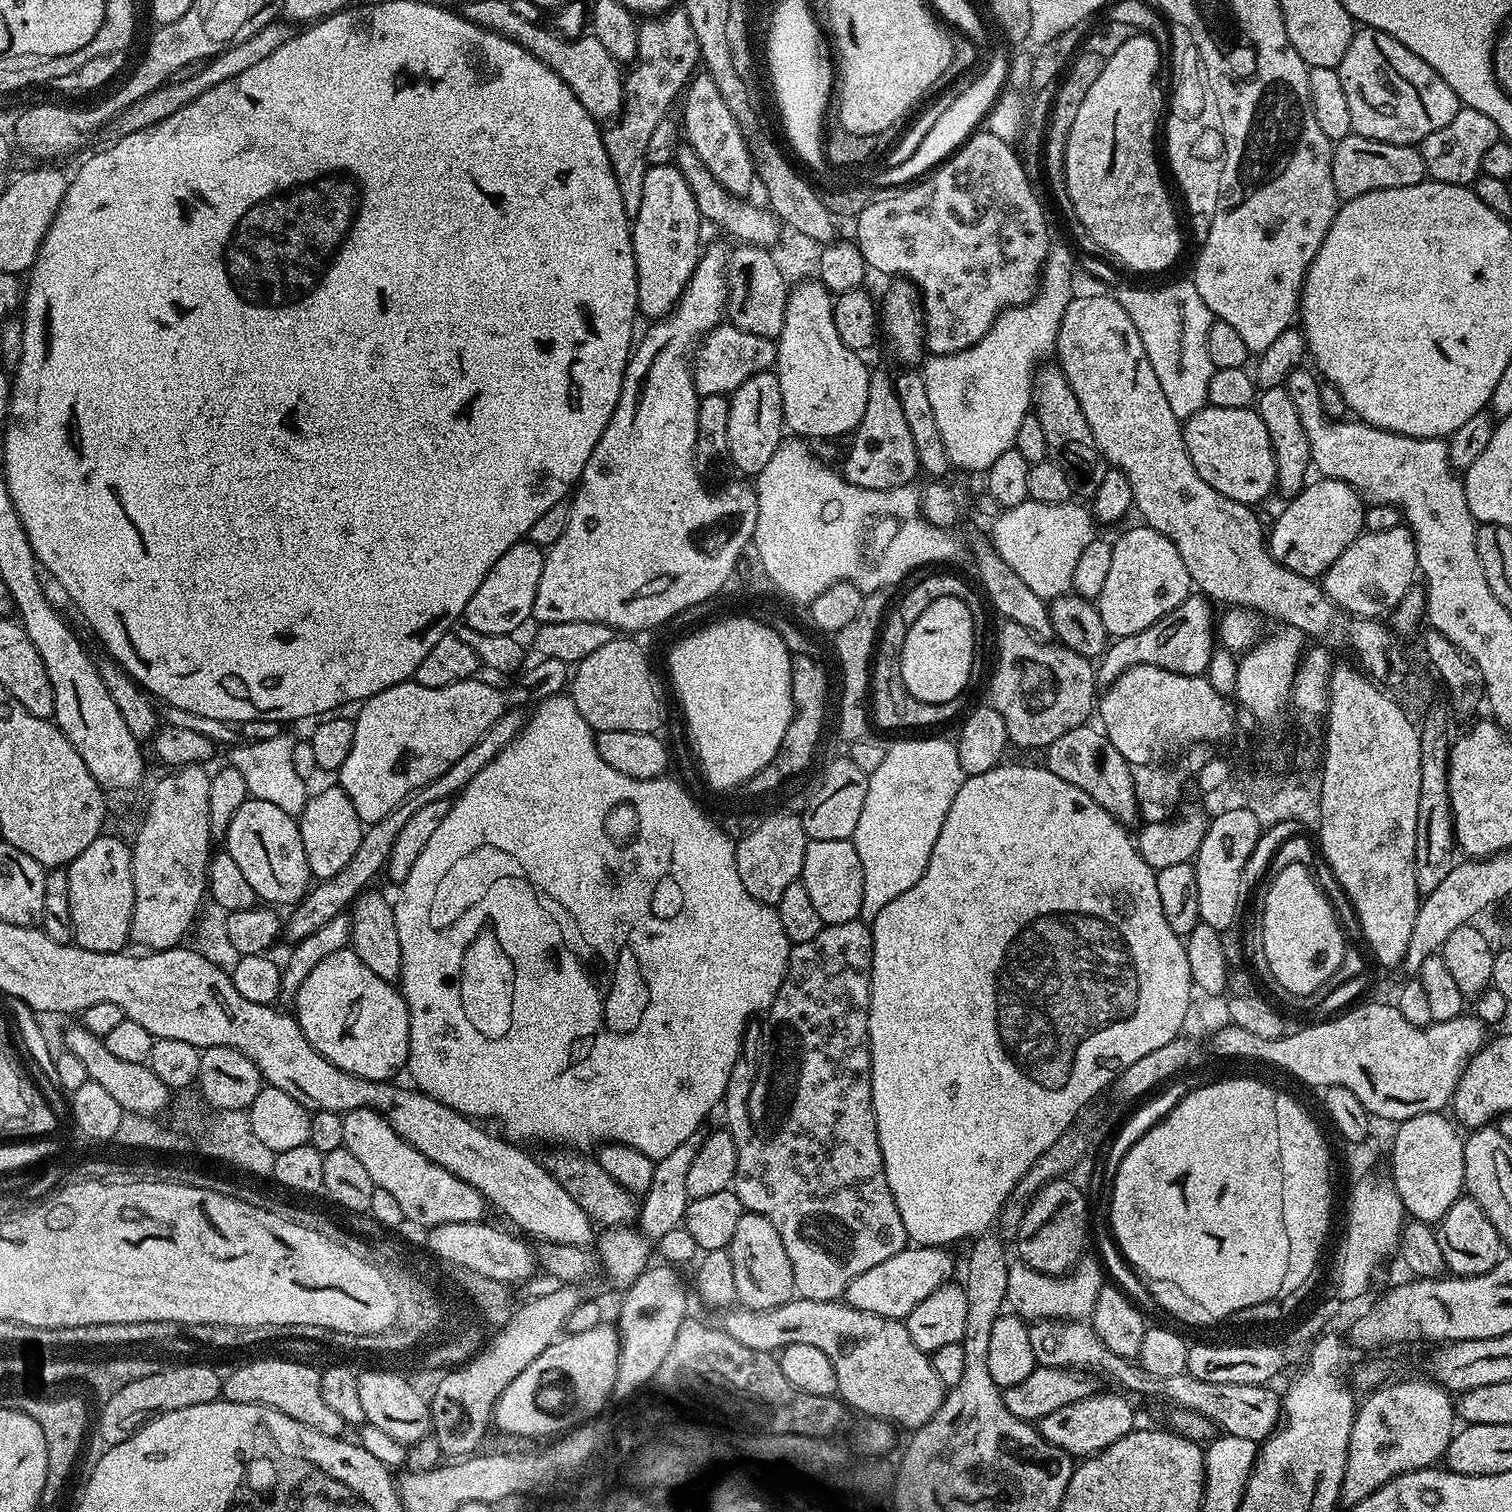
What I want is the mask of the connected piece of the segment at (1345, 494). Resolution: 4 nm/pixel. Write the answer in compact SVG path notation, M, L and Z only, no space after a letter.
M1316 478L1301 488L1297 496L1291 497L1280 512L1280 517L1273 522L1267 533L1268 553L1286 570L1302 574L1309 578L1323 577L1328 567L1365 531L1365 501L1341 480Z

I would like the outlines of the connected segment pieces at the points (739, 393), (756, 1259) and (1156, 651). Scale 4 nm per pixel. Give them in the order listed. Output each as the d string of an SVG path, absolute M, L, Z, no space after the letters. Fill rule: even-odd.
M769 370L754 374L754 378L746 378L746 382L738 386L738 390L730 393L728 413L730 430L727 455L732 456L732 464L738 471L748 475L745 477L755 477L762 466L766 466L766 462L774 458L774 450L778 450L786 436L782 390L775 371Z
M745 1211L744 1216L738 1218L738 1230L734 1230L730 1251L734 1262L736 1300L743 1307L769 1308L793 1299L796 1292L794 1270L786 1246L782 1246L782 1238L778 1230L774 1230L770 1218L758 1212Z
M1189 594L1170 614L1163 616L1154 626L1142 630L1133 636L1117 636L1104 649L1104 653L1099 657L1096 668L1096 679L1101 685L1107 686L1121 676L1125 670L1134 667L1136 664L1149 664L1158 666L1162 670L1170 670L1174 674L1186 674L1187 676L1203 676L1209 670L1208 663L1212 660L1212 640L1214 644L1214 612L1213 605L1209 603L1203 595Z

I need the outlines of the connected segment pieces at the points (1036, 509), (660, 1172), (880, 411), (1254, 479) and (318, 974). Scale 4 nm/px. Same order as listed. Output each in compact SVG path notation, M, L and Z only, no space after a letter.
M1026 499L1018 506L1006 508L995 517L990 542L997 554L1038 594L1045 602L1063 596L1071 589L1074 565L1082 555L1082 549L1090 546L1094 538L1094 517L1087 507L1075 502L1043 504Z
M701 1133L691 1135L690 1138L682 1142L677 1149L672 1150L670 1154L666 1154L666 1157L655 1163L654 1175L651 1179L650 1186L644 1193L642 1205L638 1214L638 1229L640 1228L645 1238L639 1238L636 1234L625 1234L627 1231L622 1229L619 1225L611 1225L610 1227L603 1229L601 1231L603 1232L601 1236L599 1233L594 1246L597 1261L599 1262L599 1265L601 1262L607 1278L614 1285L620 1287L620 1290L625 1290L630 1287L630 1285L636 1280L637 1276L647 1269L650 1262L650 1260L648 1260L650 1256L650 1248L652 1252L652 1243L656 1244L662 1236L665 1236L670 1230L678 1228L683 1223L686 1206L690 1199L688 1191L686 1190L687 1171L690 1170L691 1163L694 1162L694 1157L700 1148L702 1140L703 1135Z
M873 371L868 378L868 397L866 398L866 414L862 414L862 422L858 422L856 431L851 433L852 445L844 456L842 475L854 486L862 486L866 490L890 490L911 485L912 475L921 471L918 454L914 450L914 437L910 434L910 426L902 414L902 404L898 402L896 385L893 377L884 372Z
M1205 406L1197 410L1192 416L1183 421L1184 441L1186 450L1202 478L1218 494L1226 494L1234 502L1242 502L1249 506L1256 506L1259 500L1273 495L1276 486L1276 459L1270 442L1270 434L1266 430L1266 422L1262 422L1259 411L1251 407L1240 409L1222 409Z
M351 950L335 952L310 974L302 982L294 1001L294 1015L302 1026L306 1038L334 1066L346 1070L355 1076L361 1076L367 1080L391 1081L396 1071L403 1069L408 1063L408 1047L410 1046L410 1018L408 1017L408 1004L400 995L399 987L395 983L378 978L362 958Z

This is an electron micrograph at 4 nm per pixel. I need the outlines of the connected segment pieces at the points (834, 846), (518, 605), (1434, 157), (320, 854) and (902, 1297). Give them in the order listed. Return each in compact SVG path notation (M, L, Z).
M809 840L800 880L806 886L810 899L818 910L818 918L822 918L825 925L857 919L861 915L860 907L865 907L862 862L858 862L858 850L851 840L838 842Z
M521 542L510 546L510 550L506 550L506 554L502 554L502 558L494 562L494 566L490 566L486 578L482 578L482 586L474 590L474 598L466 602L466 610L462 617L463 623L482 634L512 634L517 631L515 628L522 627L526 622L529 623L534 598L538 594L538 582L542 578L544 558L545 553L531 542Z
M1461 107L1460 112L1454 114L1446 126L1442 126L1442 130L1426 134L1418 147L1431 179L1441 180L1443 184L1468 186L1481 175L1482 158L1486 155L1486 150L1490 150L1490 146L1494 146L1494 142L1499 139L1501 135L1498 126L1494 126L1486 114L1473 108Z
M333 786L316 792L308 801L303 801L298 812L298 823L302 834L302 846L306 850L308 871L317 881L330 878L354 858L354 850L358 850L358 842L362 842L365 825L358 818L358 810L354 810L354 802L345 794L343 788Z
M909 1246L903 1248L894 1258L886 1258L886 1262L878 1262L878 1266L870 1266L866 1274L858 1274L843 1294L843 1299L850 1306L860 1310L870 1310L874 1314L882 1314L891 1320L904 1320L912 1313L914 1306L934 1290L953 1279L952 1271L956 1264L947 1247L944 1246Z

